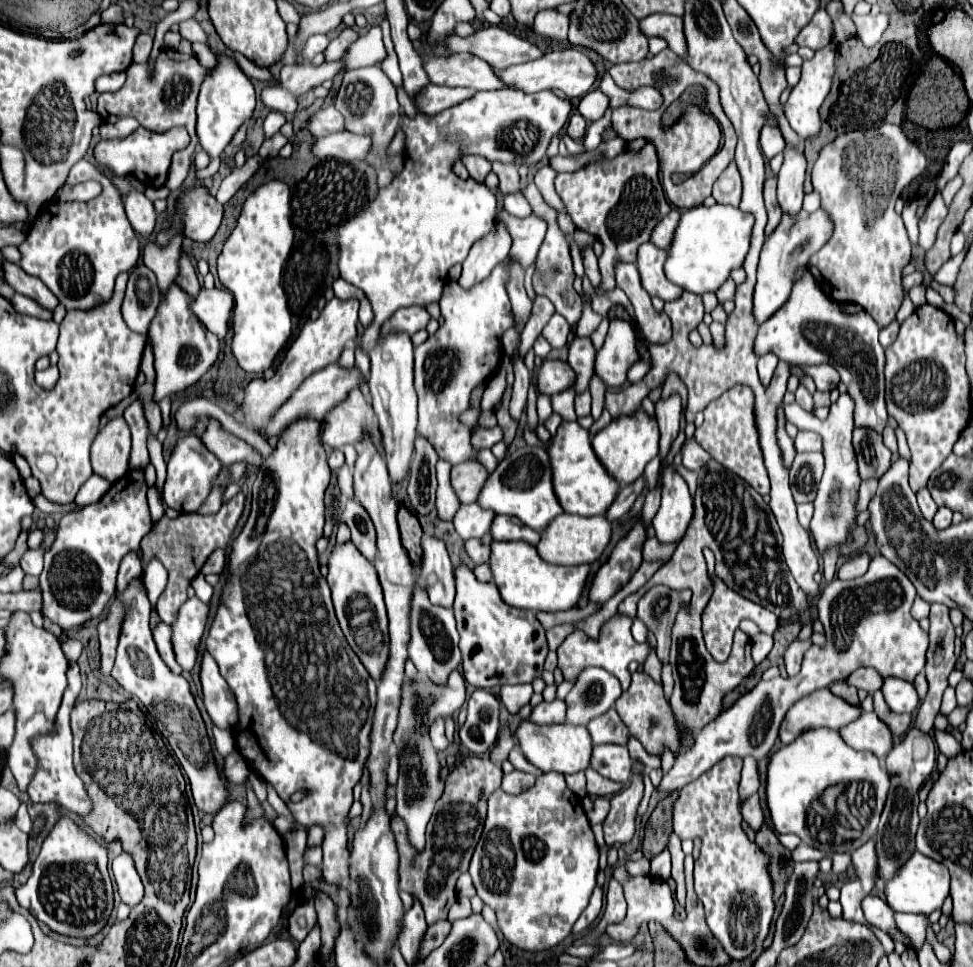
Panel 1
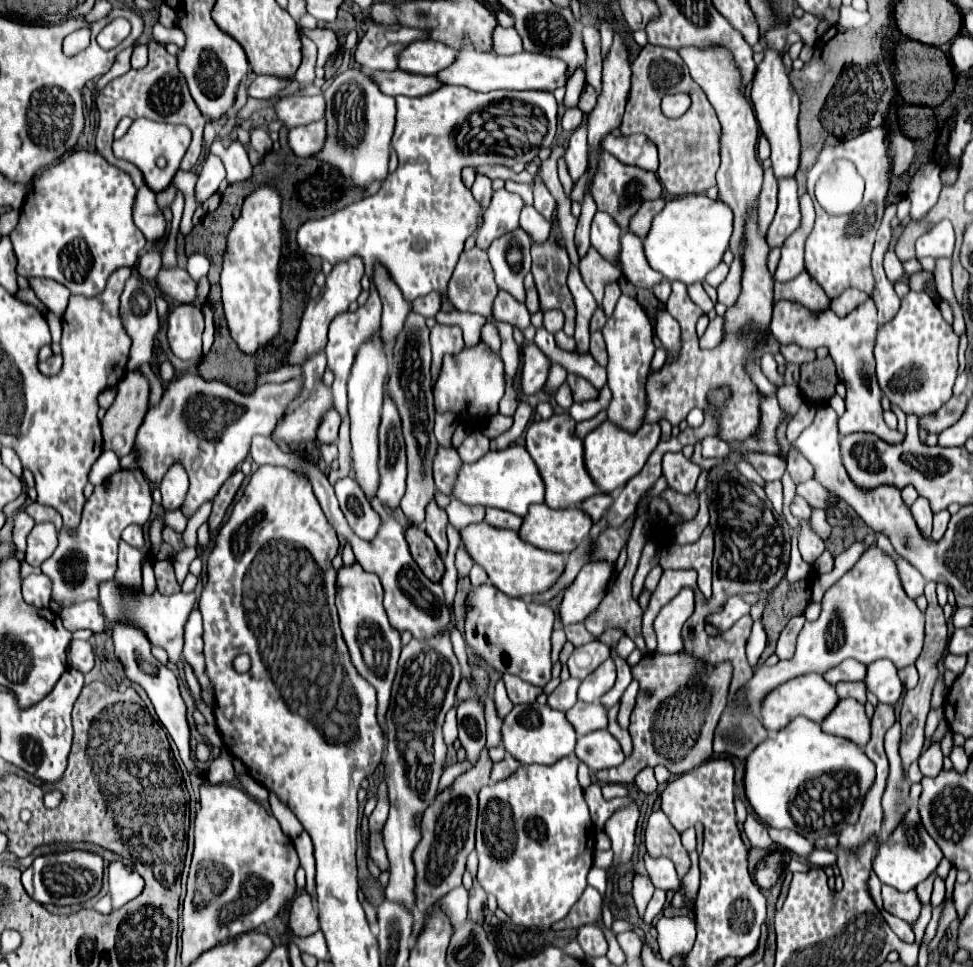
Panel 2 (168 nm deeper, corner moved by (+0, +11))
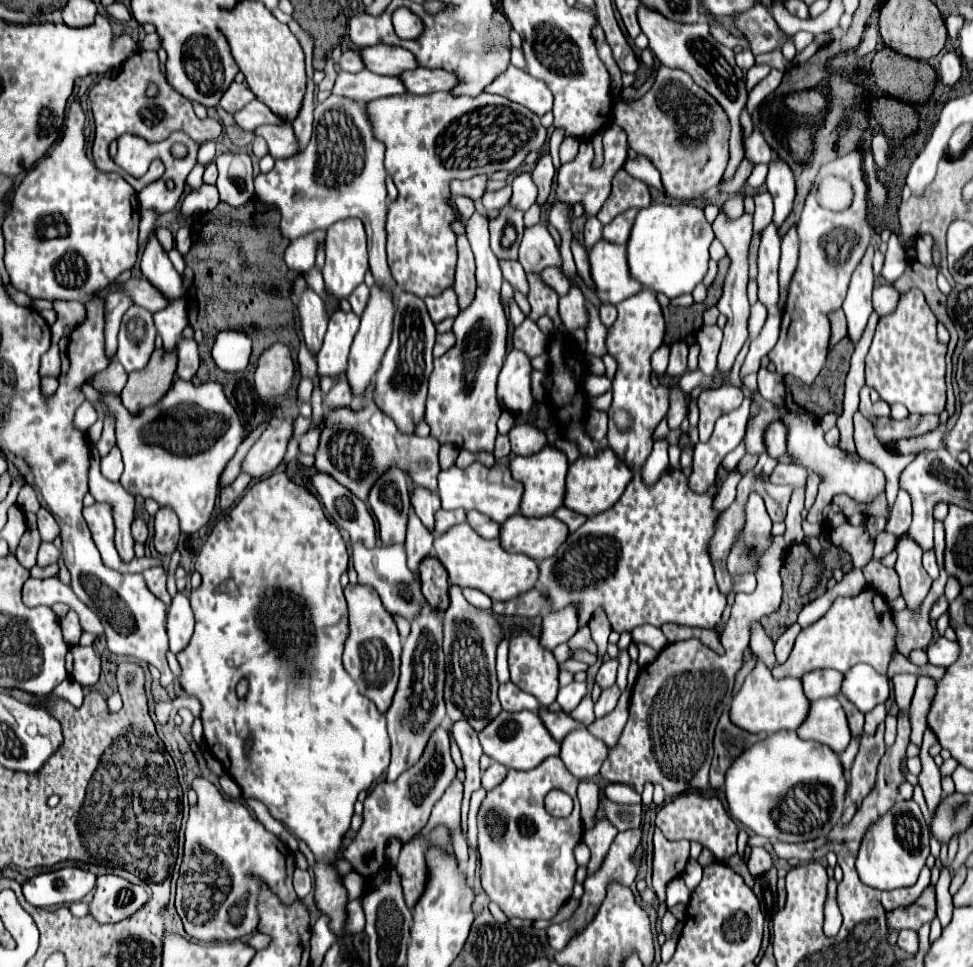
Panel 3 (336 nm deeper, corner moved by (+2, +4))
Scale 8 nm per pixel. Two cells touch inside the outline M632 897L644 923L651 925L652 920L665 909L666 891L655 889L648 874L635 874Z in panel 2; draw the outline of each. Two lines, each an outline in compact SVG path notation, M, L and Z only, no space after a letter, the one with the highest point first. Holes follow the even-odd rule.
M635 874L632 885L632 897L639 915L643 916L647 903L651 900L655 888L648 874Z
M659 888L655 889L653 896L651 896L651 900L647 903L643 916L641 916L645 924L651 925L651 923L653 923L652 920L665 909L665 902L666 891Z

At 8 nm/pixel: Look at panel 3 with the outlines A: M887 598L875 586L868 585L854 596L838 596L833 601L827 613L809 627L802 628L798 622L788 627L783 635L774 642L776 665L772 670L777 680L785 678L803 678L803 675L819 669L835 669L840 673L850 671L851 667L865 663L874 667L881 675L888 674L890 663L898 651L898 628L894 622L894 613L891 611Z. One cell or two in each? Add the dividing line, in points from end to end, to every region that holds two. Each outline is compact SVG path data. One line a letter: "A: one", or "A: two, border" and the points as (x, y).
A: two, border (802, 628), (795, 637), (788, 657), (782, 663), (776, 664)

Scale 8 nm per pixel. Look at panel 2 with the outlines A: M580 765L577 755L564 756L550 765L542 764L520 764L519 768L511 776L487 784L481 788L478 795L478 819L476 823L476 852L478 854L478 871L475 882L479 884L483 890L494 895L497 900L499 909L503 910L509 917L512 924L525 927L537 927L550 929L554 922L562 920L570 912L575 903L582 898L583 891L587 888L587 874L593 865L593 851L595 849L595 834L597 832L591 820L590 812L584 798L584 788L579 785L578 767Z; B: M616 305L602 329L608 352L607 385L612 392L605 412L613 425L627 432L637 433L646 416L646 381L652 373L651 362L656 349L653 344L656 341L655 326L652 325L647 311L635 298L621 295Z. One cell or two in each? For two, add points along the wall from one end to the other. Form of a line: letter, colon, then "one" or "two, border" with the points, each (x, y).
A: one
B: one

